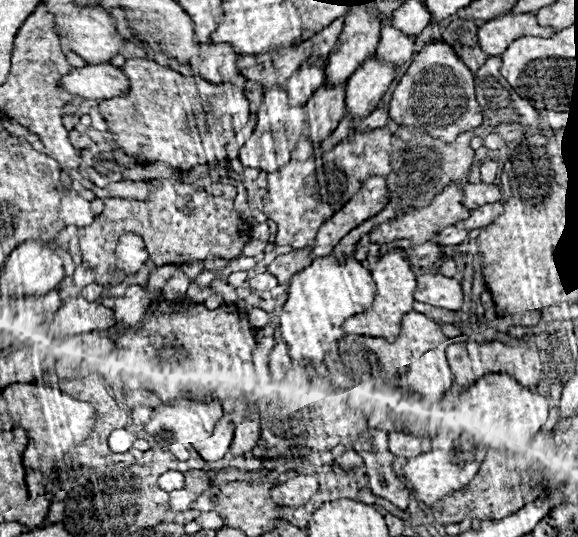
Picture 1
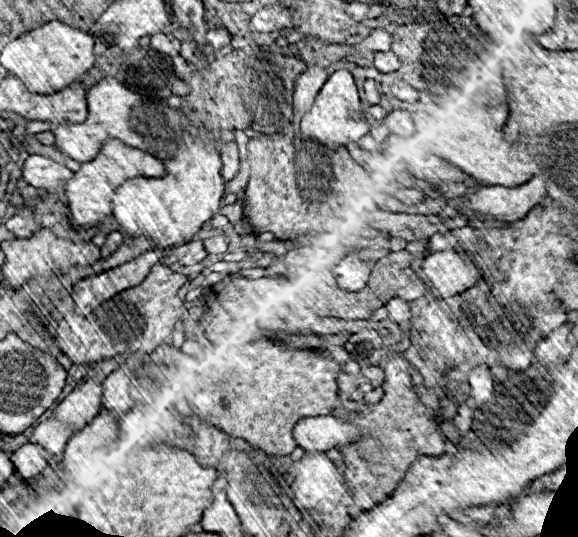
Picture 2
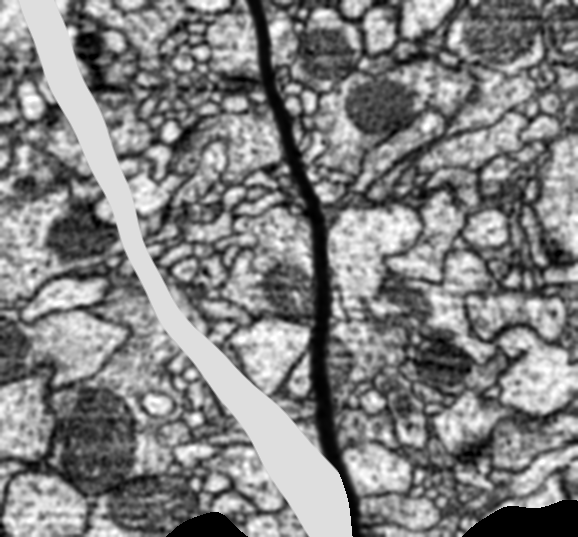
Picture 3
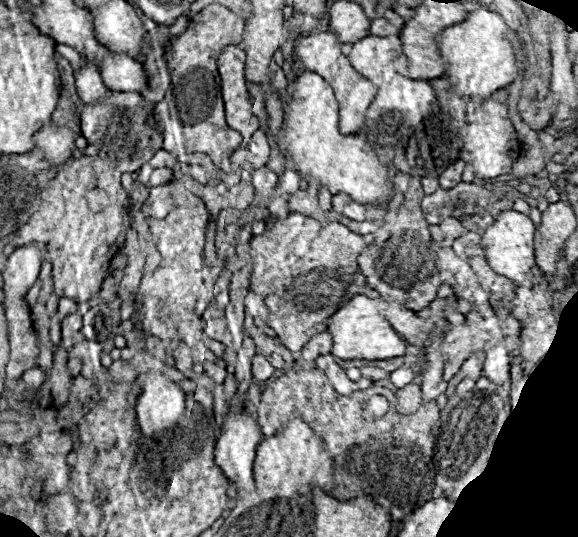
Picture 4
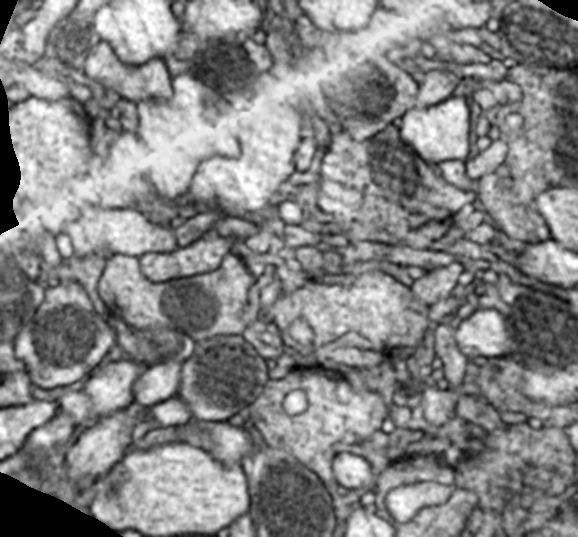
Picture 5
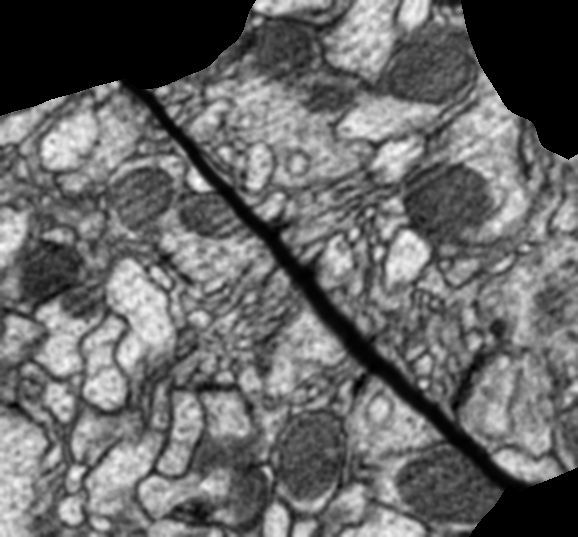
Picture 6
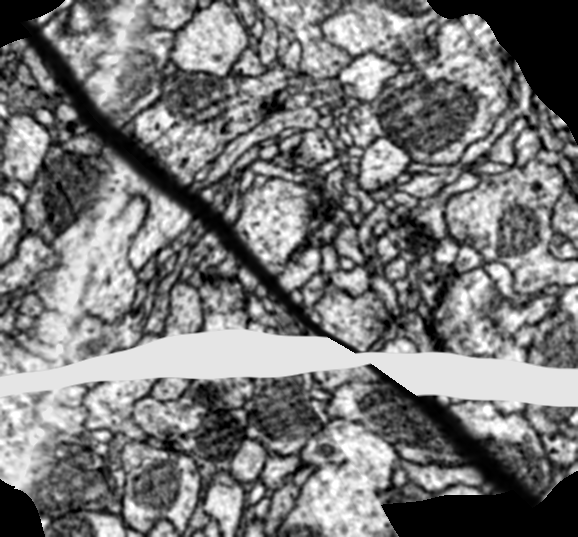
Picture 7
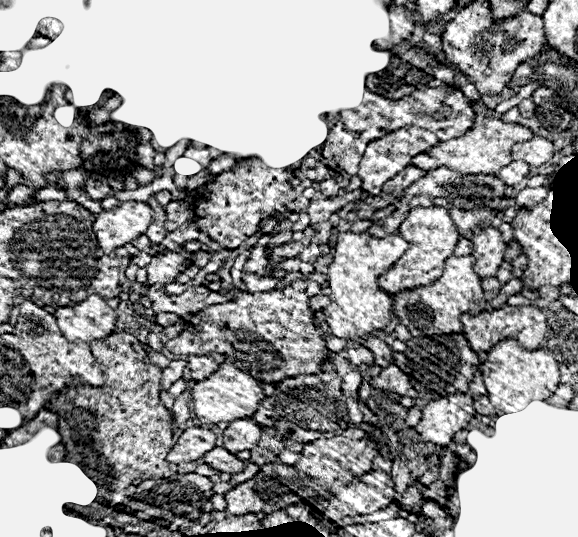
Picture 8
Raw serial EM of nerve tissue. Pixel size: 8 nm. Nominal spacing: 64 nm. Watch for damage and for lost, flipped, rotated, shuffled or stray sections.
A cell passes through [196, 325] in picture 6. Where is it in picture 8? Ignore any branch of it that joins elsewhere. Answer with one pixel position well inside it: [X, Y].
[317, 234]

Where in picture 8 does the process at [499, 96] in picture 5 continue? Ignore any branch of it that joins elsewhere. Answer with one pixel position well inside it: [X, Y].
[195, 443]

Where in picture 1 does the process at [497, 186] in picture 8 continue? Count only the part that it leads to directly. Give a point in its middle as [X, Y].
[452, 236]

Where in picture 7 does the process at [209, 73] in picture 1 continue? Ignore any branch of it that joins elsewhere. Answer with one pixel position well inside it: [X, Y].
[329, 445]

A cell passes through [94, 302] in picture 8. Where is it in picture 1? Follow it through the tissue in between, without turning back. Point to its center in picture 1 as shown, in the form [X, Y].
[24, 365]

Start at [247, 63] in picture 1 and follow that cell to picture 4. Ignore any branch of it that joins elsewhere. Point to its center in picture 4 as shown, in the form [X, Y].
[63, 115]

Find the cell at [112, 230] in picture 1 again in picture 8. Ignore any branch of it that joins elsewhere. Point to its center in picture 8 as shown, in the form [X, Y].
[233, 206]

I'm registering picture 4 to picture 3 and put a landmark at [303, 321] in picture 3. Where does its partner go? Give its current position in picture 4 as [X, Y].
[346, 296]

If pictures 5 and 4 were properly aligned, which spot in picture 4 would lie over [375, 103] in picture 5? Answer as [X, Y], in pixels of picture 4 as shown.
[396, 274]

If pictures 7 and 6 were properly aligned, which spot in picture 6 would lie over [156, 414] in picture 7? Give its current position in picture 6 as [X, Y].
[163, 494]

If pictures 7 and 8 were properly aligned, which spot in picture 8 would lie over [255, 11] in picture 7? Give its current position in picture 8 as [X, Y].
[172, 407]

